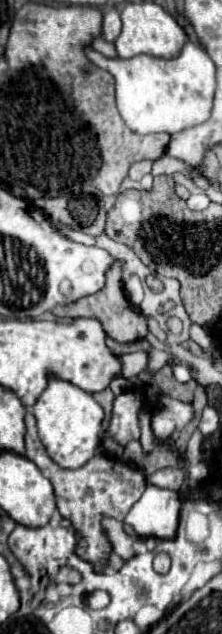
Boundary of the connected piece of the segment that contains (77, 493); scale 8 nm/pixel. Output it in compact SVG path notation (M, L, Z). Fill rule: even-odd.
M27 413L25 423L27 423L27 435L25 435L27 453L25 453L25 457L31 459L41 469L41 473L51 481L51 485L55 489L59 513L65 519L69 519L75 529L79 529L81 541L77 543L75 553L83 561L91 563L93 569L95 569L95 573L105 573L107 561L109 561L109 553L111 553L111 543L109 543L109 537L105 535L105 527L101 525L101 517L107 515L107 517L113 517L117 521L125 519L125 515L131 509L131 505L143 493L143 487L145 487L145 475L143 475L143 471L141 469L131 469L129 465L125 465L121 461L107 459L103 453L97 453L91 461L87 461L79 469L63 469L63 467L59 467L47 455L41 439L37 435L35 417L31 413ZM87 537L91 537L91 539L87 539Z

